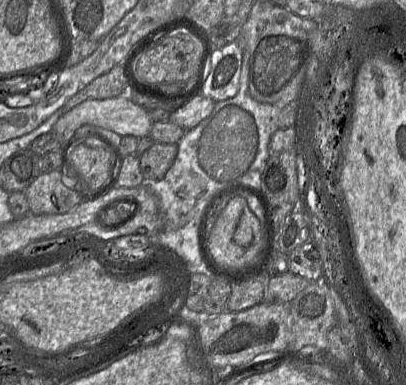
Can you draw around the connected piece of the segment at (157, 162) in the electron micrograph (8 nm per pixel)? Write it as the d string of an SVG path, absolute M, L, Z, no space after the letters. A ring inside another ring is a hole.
M154 143L140 157L140 170L145 180L161 180L173 165L177 144Z

